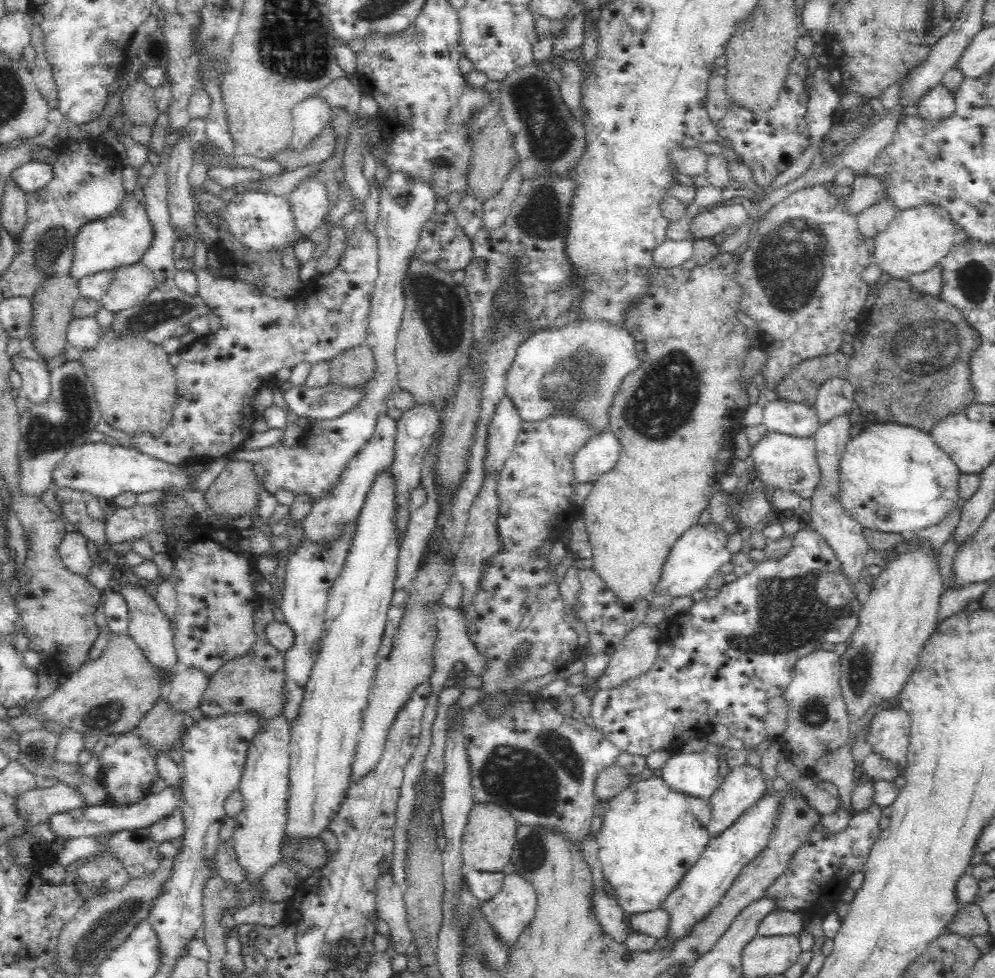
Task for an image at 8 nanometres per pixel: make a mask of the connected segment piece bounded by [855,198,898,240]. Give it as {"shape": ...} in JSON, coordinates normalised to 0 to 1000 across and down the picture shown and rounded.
{"shape":[[[886,202],[883,206],[859,223],[864,242],[868,242],[868,245],[878,243],[890,234],[903,218],[897,209],[891,208],[890,203]]]}

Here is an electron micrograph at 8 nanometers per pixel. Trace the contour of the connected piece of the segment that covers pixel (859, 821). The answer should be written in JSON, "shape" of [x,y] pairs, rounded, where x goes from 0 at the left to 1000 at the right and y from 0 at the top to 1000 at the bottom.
{"shape":[[[877,820],[872,826],[856,832],[852,846],[842,854],[831,854],[831,850],[822,844],[813,855],[813,858],[805,863],[805,866],[799,871],[792,888],[773,906],[769,916],[779,918],[782,929],[790,928],[798,933],[805,933],[810,938],[810,942],[818,935],[830,935],[828,924],[833,922],[838,926],[839,923],[844,921],[844,916],[851,908],[852,897],[857,892],[867,892],[876,866],[886,851],[883,846],[884,835],[886,834],[885,827]]]}

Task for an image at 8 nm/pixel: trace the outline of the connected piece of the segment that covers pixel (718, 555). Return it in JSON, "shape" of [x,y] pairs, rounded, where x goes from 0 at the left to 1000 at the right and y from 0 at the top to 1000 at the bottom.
{"shape":[[[716,535],[708,536],[708,539],[703,536],[693,539],[675,556],[661,598],[658,599],[657,609],[671,607],[677,612],[694,609],[697,605],[706,603],[708,598],[722,587],[726,578],[735,575],[737,566],[731,562],[730,555],[736,551],[723,538]]]}

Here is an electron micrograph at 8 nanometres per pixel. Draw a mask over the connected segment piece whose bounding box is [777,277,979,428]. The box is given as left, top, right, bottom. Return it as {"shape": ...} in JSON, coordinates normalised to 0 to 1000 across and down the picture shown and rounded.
{"shape":[[[896,283],[889,290],[886,290],[882,297],[882,303],[879,310],[873,315],[874,321],[868,326],[868,331],[864,331],[862,340],[858,342],[857,353],[858,361],[855,364],[849,363],[846,359],[840,361],[838,364],[824,364],[817,367],[807,368],[801,375],[797,376],[796,380],[793,380],[792,384],[784,391],[781,395],[783,397],[781,401],[785,403],[785,407],[788,409],[794,409],[796,411],[806,411],[811,413],[818,413],[821,407],[821,401],[824,397],[824,393],[830,388],[838,387],[841,383],[853,389],[858,396],[857,405],[857,430],[870,429],[870,425],[880,425],[878,431],[886,431],[888,425],[890,429],[898,429],[903,434],[915,434],[919,438],[936,438],[944,429],[947,429],[950,425],[965,421],[967,417],[971,417],[974,413],[977,413],[976,407],[976,393],[975,393],[975,363],[984,354],[983,346],[980,344],[979,336],[973,332],[971,326],[967,323],[967,318],[964,318],[961,314],[955,313],[953,310],[947,309],[944,303],[930,302],[928,299],[920,298],[915,293],[915,289],[909,285]]]}

